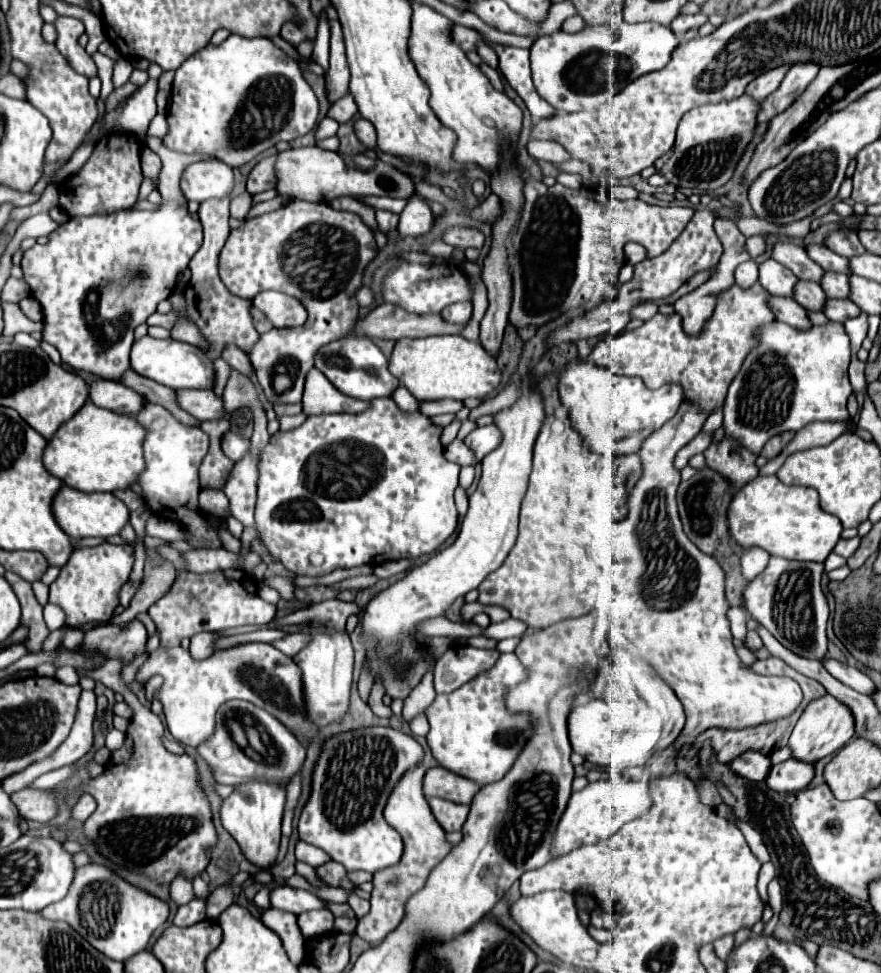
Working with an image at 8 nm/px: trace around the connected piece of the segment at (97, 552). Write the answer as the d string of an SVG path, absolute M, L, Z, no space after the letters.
M103 543L97 547L79 547L73 551L73 557L67 561L67 565L61 569L59 577L53 581L53 589L49 587L49 603L61 607L65 611L65 621L71 627L81 627L91 621L109 621L113 615L113 609L119 605L119 589L127 581L129 573L133 569L133 545L111 545Z

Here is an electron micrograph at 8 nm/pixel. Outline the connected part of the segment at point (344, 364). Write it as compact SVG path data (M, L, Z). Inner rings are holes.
M345 337L325 345L315 355L315 367L345 395L355 399L377 399L377 397L391 397L393 391L399 387L397 377L389 373L389 359L383 351L367 337Z

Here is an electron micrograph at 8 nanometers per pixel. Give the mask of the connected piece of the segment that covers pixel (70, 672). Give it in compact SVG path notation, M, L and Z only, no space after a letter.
M70 666L58 667L55 678L68 685L75 685L79 682L79 676L76 669Z

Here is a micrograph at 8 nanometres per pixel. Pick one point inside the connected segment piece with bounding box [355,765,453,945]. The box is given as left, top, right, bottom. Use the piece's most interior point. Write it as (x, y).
(426, 846)

